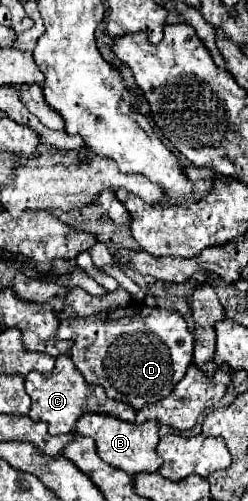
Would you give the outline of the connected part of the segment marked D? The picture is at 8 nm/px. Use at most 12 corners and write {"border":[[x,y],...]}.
{"border":[[144,302],[66,318],[90,384],[134,410],[192,364],[176,310]]}

